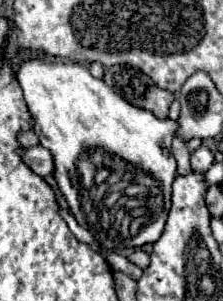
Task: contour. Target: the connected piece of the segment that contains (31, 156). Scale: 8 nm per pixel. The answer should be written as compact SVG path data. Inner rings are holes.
M41 145L37 147L31 147L31 149L25 149L23 151L23 163L35 171L37 175L45 177L45 175L51 175L53 173L53 157L47 149L43 149Z

